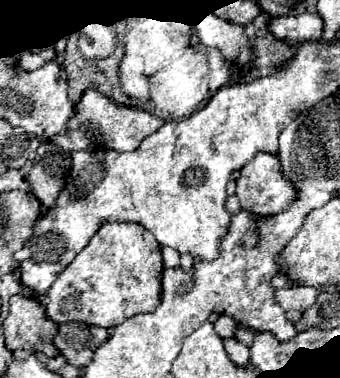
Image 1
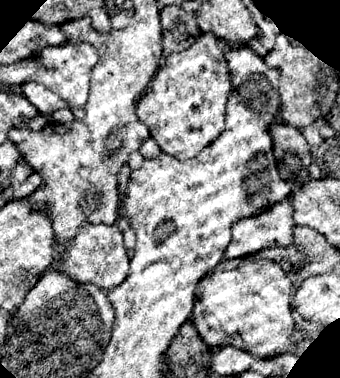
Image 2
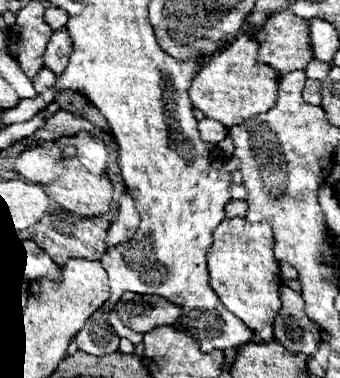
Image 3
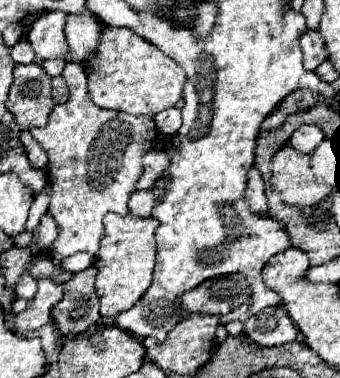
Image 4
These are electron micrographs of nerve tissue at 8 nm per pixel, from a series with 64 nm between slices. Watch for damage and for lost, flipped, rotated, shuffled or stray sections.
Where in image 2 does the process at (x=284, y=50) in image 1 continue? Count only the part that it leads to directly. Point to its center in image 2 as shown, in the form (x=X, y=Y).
(x=186, y=355)

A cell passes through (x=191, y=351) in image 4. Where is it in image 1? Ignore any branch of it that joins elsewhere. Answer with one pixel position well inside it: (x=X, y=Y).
(x=0, y=228)

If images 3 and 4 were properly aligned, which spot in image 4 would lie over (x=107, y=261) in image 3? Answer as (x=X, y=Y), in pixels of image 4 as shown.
(x=273, y=243)

